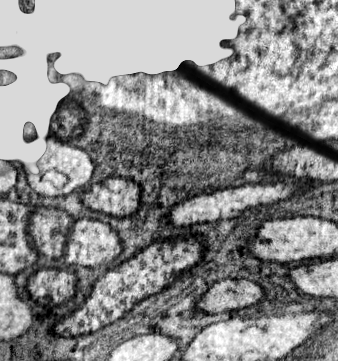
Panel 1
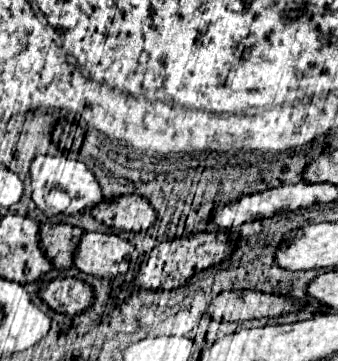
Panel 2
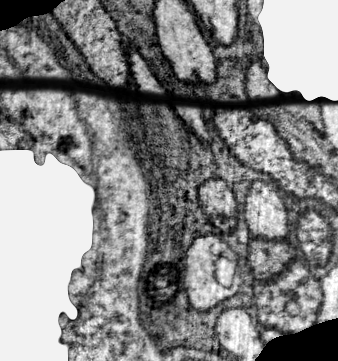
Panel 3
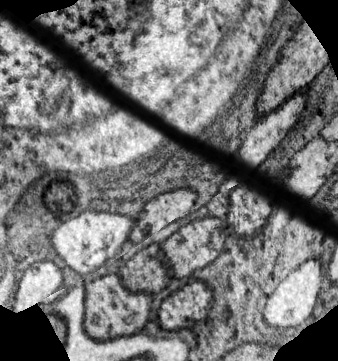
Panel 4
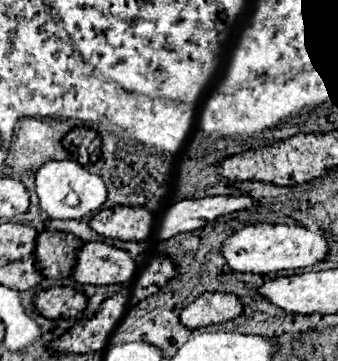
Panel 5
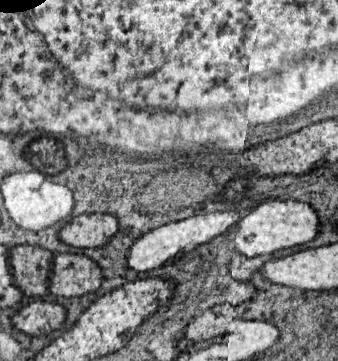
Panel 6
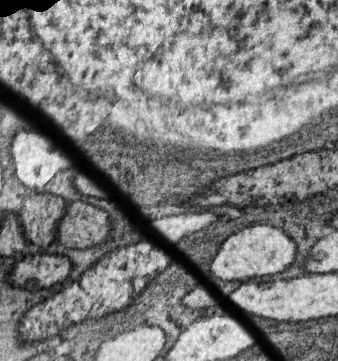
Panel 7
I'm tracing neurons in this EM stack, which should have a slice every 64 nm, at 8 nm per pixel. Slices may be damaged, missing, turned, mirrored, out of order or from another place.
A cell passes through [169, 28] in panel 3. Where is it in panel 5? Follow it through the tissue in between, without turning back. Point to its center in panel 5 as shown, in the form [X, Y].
[267, 248]

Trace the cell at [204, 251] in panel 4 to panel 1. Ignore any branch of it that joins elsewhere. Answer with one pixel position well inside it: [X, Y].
[89, 243]

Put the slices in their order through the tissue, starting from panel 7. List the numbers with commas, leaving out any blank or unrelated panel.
7, 6, 5, 1, 3, 2, 4

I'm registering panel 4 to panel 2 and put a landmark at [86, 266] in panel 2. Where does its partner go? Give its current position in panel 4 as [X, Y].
[176, 275]

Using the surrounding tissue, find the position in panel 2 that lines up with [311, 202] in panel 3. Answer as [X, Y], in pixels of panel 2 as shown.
[91, 302]

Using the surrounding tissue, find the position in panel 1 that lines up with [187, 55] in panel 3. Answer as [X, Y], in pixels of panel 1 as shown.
[300, 239]

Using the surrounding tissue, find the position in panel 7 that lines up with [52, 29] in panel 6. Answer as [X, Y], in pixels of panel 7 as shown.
[50, 29]

